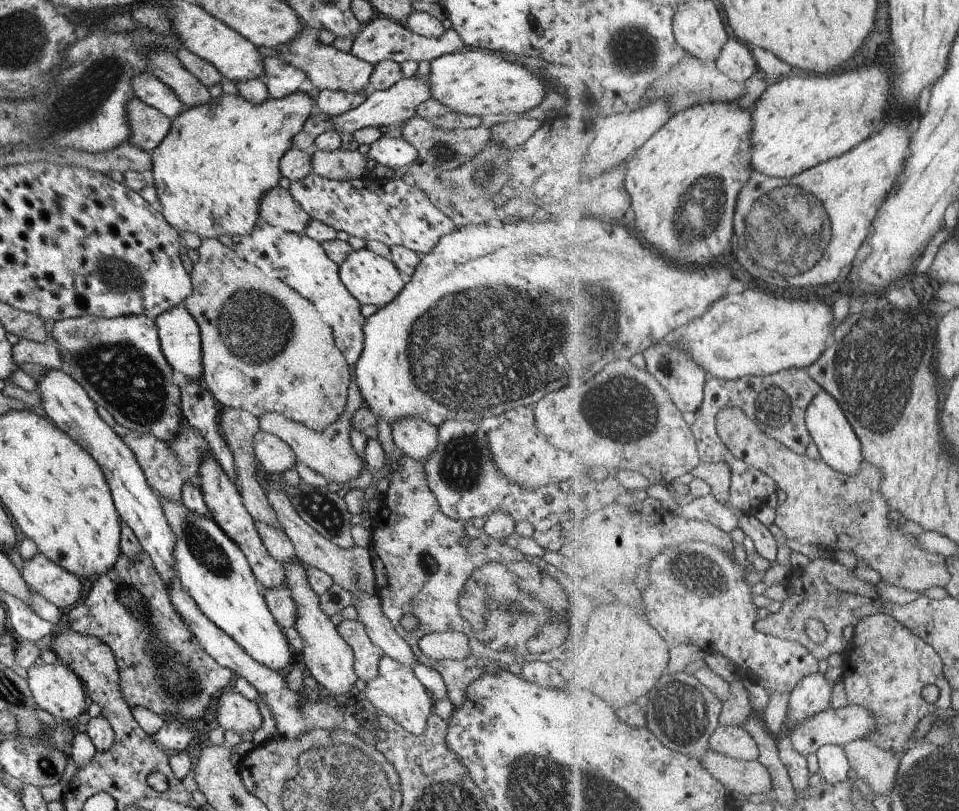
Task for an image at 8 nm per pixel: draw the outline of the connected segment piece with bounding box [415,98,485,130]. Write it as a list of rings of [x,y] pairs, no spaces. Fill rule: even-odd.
[[[433,98],[418,104],[415,116],[421,117],[433,126],[442,129],[470,129],[485,123],[485,120],[478,116],[456,113]]]

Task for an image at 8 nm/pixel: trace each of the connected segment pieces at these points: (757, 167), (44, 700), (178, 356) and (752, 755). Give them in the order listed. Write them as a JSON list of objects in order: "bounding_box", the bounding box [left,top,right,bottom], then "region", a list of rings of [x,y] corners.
[{"bounding_box":[752,66,892,177],"region":[[[861,66],[857,70],[831,76],[791,76],[769,85],[752,110],[752,166],[755,171],[772,177],[794,177],[818,164],[854,149],[877,132],[881,122],[888,120],[892,86],[883,66]]]},{"bounding_box":[26,663,86,724],"region":[[[63,663],[33,664],[26,668],[26,673],[35,704],[58,722],[66,724],[86,711],[82,682]]]},{"bounding_box":[154,304,202,381],"region":[[[183,304],[172,306],[158,314],[154,320],[161,352],[169,366],[175,372],[180,372],[181,376],[189,381],[199,381],[202,373],[200,332],[195,319],[187,312]]]},{"bounding_box":[710,725,760,761],"region":[[[719,725],[710,736],[710,748],[730,757],[756,761],[760,748],[753,735],[741,725]]]}]

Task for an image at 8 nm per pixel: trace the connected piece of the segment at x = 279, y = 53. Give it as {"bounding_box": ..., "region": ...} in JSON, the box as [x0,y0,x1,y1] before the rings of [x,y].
{"bounding_box":[273,24,372,94],"region":[[[305,24],[303,28],[288,43],[274,46],[273,50],[279,60],[285,64],[300,69],[306,74],[307,86],[332,91],[359,92],[367,94],[369,90],[368,78],[372,71],[372,66],[364,60],[353,56],[350,52],[337,50],[333,45],[324,44],[311,32]]]}

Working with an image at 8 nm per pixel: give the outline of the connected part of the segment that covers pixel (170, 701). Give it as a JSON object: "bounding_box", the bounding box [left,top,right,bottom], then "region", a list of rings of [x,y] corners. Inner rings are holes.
{"bounding_box":[64,551,232,724],"region":[[[141,551],[136,554],[134,559],[129,560],[123,553],[119,553],[116,558],[116,563],[113,563],[112,567],[109,567],[106,571],[103,571],[97,578],[91,583],[86,598],[83,600],[82,605],[77,604],[67,612],[64,617],[66,626],[72,629],[76,633],[82,635],[89,635],[90,637],[98,638],[101,642],[104,642],[109,649],[111,649],[114,656],[115,664],[118,668],[119,686],[121,694],[125,699],[125,702],[132,708],[135,705],[143,706],[151,712],[155,712],[163,718],[177,719],[178,721],[189,721],[194,724],[196,720],[201,718],[203,710],[209,706],[211,698],[215,698],[217,694],[220,694],[221,688],[225,688],[231,680],[232,672],[220,664],[217,664],[200,646],[197,639],[189,632],[189,629],[183,624],[183,621],[178,617],[175,609],[171,606],[168,594],[164,586],[162,578],[157,574],[153,563],[151,562],[149,555],[145,551]]]}

